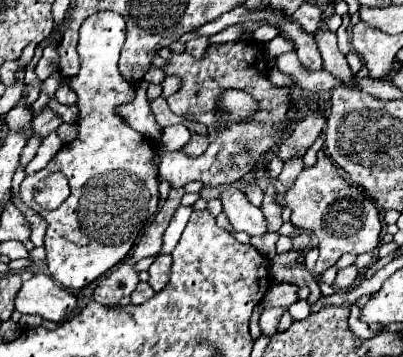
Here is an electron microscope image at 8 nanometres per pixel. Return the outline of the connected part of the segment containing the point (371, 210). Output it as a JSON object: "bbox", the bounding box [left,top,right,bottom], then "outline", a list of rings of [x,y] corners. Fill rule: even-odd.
{"bbox":[276,151,382,273],"outline":[[[318,151],[316,165],[304,167],[284,195],[276,193],[276,201],[292,211],[290,221],[296,227],[312,231],[318,237],[320,257],[316,261],[316,273],[324,273],[344,253],[370,253],[378,247],[382,231],[378,209],[358,187],[340,175],[340,169],[324,155],[324,151]]]}

